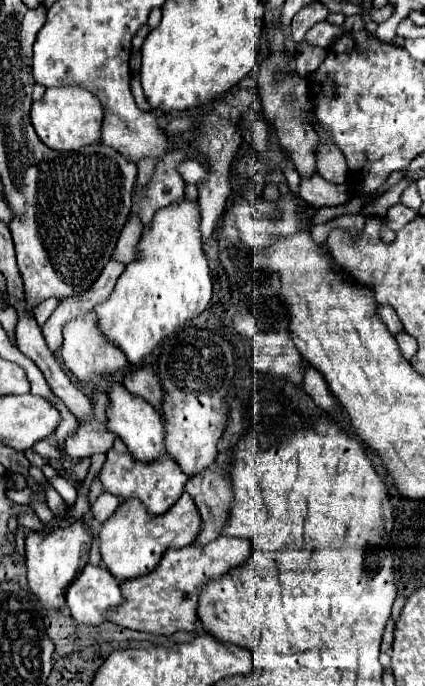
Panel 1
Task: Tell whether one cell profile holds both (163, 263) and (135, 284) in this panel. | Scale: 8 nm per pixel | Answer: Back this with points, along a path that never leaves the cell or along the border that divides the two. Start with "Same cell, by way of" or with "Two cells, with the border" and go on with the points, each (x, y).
Same cell, by way of (149, 274)

